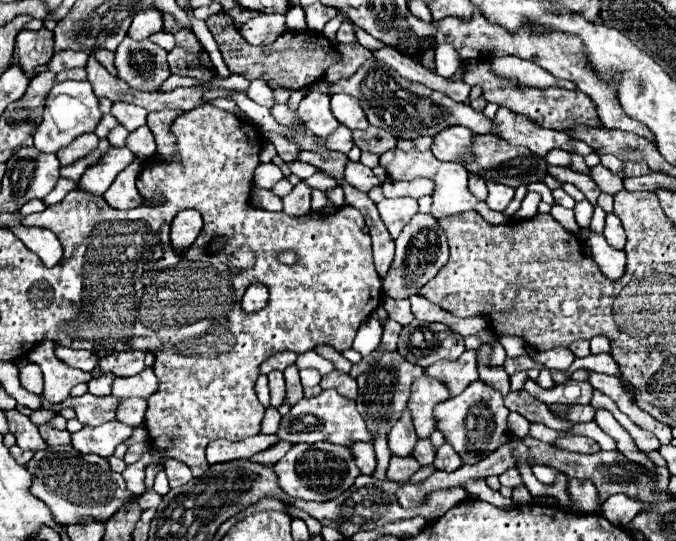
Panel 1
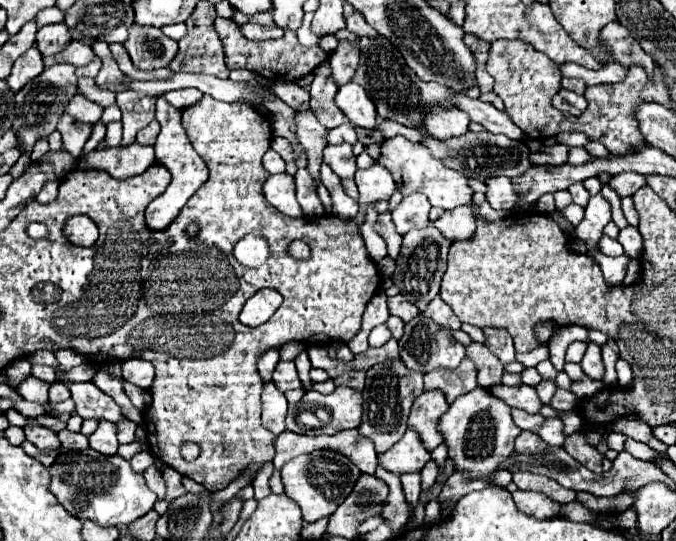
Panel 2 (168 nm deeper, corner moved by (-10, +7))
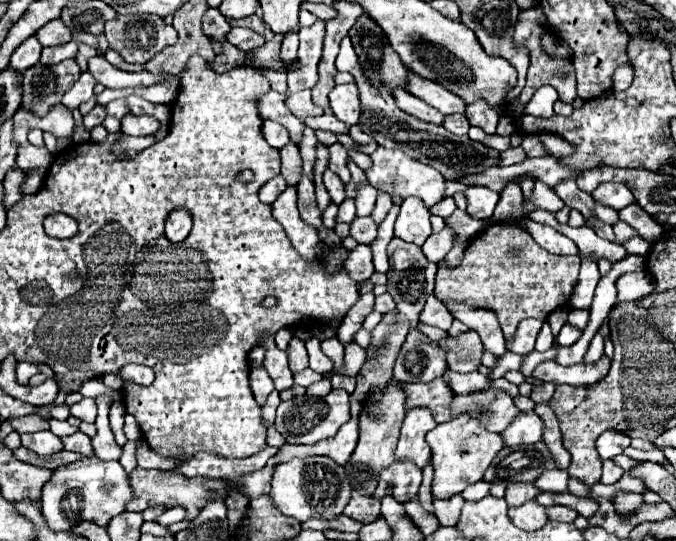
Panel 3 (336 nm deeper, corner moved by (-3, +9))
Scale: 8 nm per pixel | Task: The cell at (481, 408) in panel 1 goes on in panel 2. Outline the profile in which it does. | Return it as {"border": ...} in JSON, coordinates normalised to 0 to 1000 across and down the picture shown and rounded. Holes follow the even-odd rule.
{"border":[[[706,715],[670,741],[661,763],[649,774],[649,797],[664,826],[664,845],[673,867],[688,867],[697,882],[712,882],[735,867],[735,860],[759,837],[759,823],[771,793],[756,771],[756,752],[735,738],[720,715]]]}

